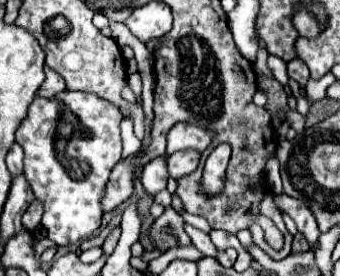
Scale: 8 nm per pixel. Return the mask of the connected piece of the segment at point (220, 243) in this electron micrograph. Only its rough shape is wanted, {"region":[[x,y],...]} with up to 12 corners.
{"region":[[211,230],[212,242],[219,251],[234,248],[246,251],[236,236],[224,230]]}

